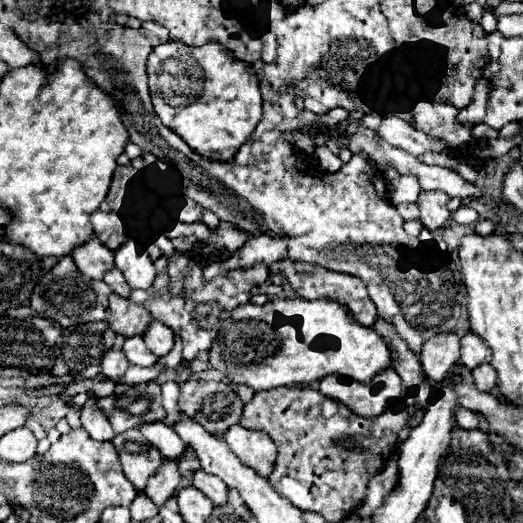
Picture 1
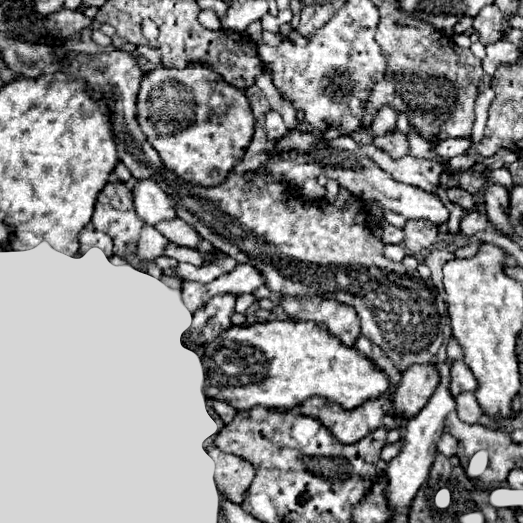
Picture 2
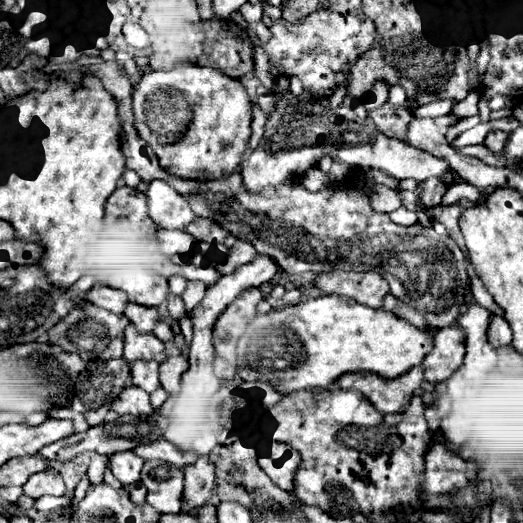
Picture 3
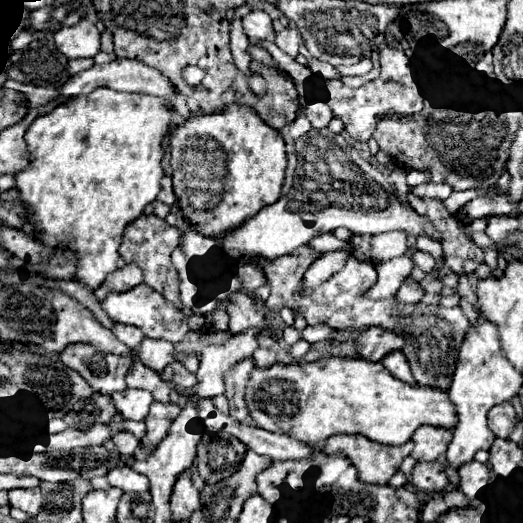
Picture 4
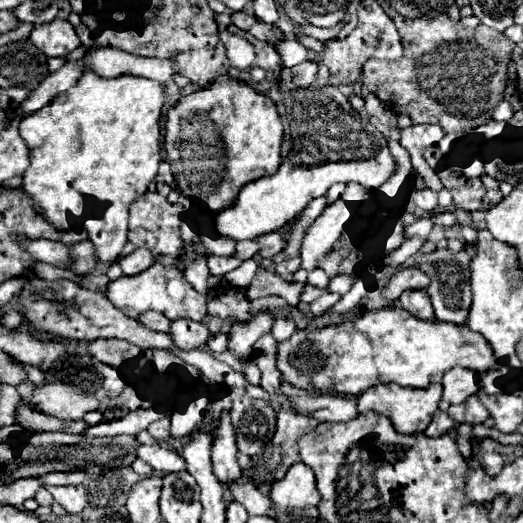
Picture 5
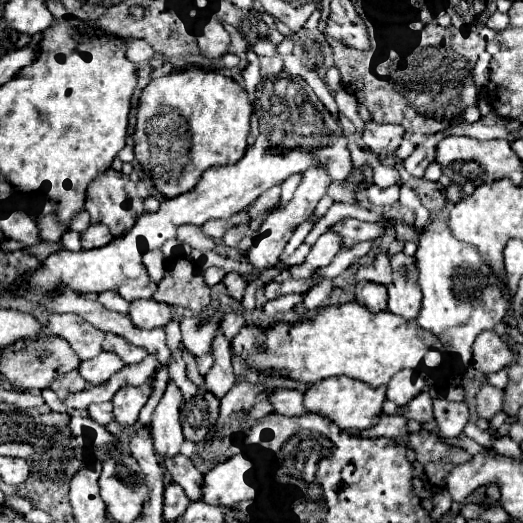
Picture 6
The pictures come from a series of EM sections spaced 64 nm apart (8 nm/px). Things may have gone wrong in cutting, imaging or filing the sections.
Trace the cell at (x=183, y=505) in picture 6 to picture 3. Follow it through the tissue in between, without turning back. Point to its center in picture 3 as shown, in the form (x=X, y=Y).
(x=208, y=515)

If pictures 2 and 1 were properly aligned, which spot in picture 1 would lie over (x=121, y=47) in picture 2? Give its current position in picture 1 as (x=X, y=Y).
(x=130, y=27)

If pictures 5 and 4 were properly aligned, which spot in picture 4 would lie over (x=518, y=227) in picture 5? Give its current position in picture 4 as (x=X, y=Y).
(x=508, y=297)

